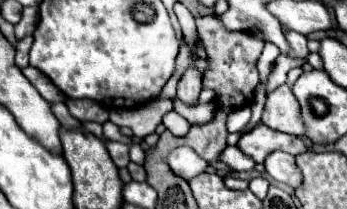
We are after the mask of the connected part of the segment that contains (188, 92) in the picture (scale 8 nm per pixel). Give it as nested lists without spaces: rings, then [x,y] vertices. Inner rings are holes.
[[[196,55],[192,57],[192,67],[188,67],[178,81],[178,99],[188,105],[196,103],[196,99],[202,91],[202,73],[200,73],[200,69],[196,69],[194,63],[196,63]]]

